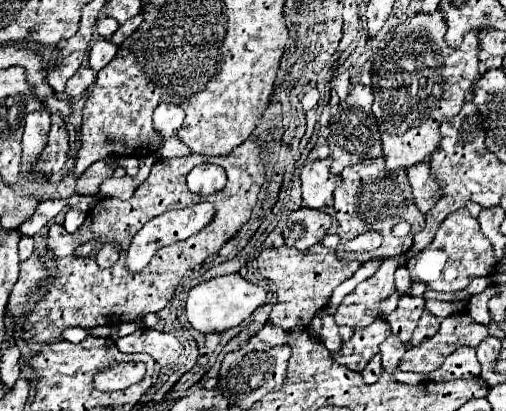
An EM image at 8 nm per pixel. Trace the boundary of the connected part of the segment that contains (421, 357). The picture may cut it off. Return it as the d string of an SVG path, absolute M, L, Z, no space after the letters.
M470 314L448 316L440 324L440 330L420 346L408 348L400 360L400 370L428 374L442 366L442 362L460 346L478 346L488 336L488 328L476 324Z

